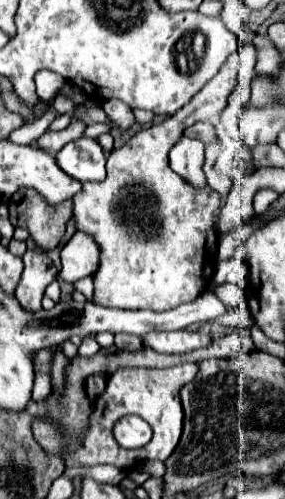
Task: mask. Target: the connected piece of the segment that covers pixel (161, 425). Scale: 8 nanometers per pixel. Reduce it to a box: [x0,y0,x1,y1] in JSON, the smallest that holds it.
[69,363,197,471]

